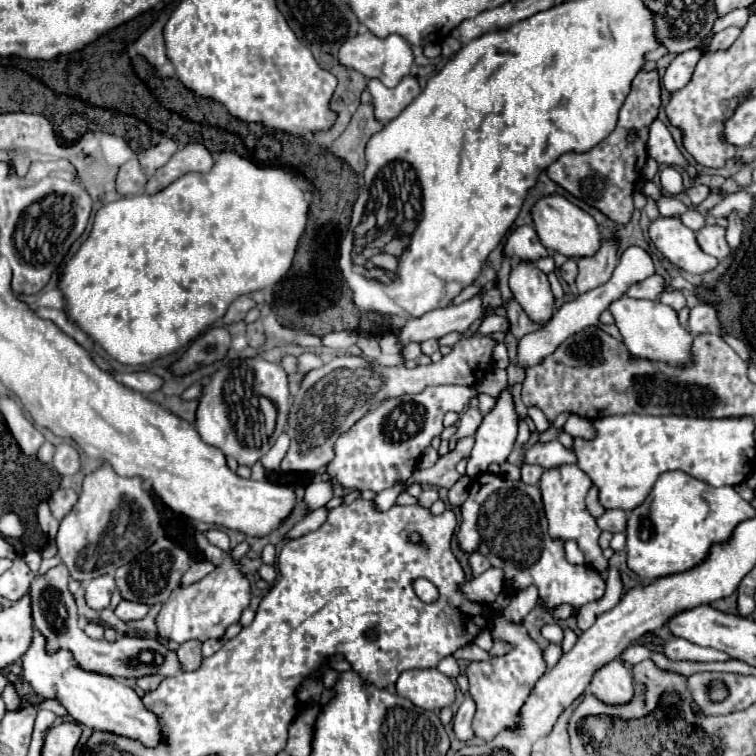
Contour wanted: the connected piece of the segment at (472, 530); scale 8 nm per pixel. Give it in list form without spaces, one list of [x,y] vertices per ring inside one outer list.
[[[483,473],[469,489],[469,497],[461,505],[461,525],[457,533],[459,549],[465,553],[479,551],[493,567],[503,569],[503,581],[513,591],[537,585],[539,599],[545,607],[569,603],[573,615],[585,605],[599,601],[605,593],[605,581],[593,567],[577,567],[565,561],[561,541],[553,541],[547,533],[541,495],[535,485],[509,481],[501,475]]]

